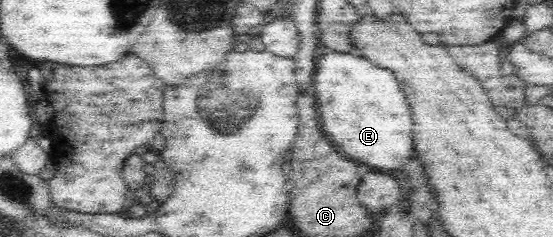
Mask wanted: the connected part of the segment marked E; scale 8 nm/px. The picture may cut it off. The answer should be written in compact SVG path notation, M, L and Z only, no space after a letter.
M330 52L316 59L313 83L322 131L343 156L378 171L402 169L412 159L412 111L388 69L372 65L358 53Z

